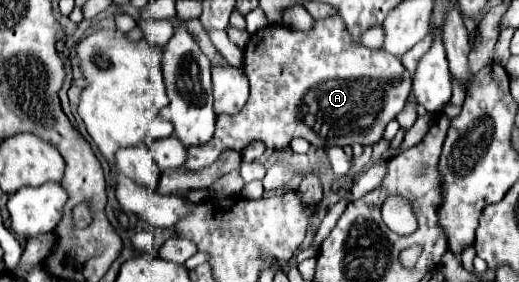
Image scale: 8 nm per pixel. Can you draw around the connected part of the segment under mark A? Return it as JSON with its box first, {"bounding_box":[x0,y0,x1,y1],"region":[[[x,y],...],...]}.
{"bounding_box":[184,17,410,171],"region":[[[340,17],[314,21],[312,29],[298,31],[286,25],[268,25],[254,33],[244,47],[244,73],[250,81],[250,97],[242,111],[234,115],[218,115],[216,133],[206,145],[190,147],[184,169],[198,171],[212,165],[226,149],[242,151],[252,141],[264,143],[266,149],[288,149],[294,137],[304,137],[314,147],[344,147],[344,145],[374,145],[382,139],[386,125],[402,111],[410,95],[410,73],[398,57],[382,51],[354,45]]]}

